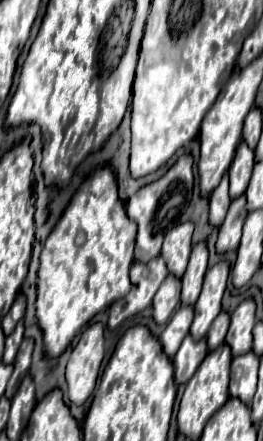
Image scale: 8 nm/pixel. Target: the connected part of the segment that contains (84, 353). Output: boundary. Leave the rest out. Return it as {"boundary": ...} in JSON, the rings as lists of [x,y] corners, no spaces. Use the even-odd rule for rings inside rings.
{"boundary":[[[100,323],[90,325],[82,335],[78,345],[72,349],[66,381],[68,381],[68,397],[76,405],[84,405],[92,395],[100,365],[104,359],[104,329]]]}

